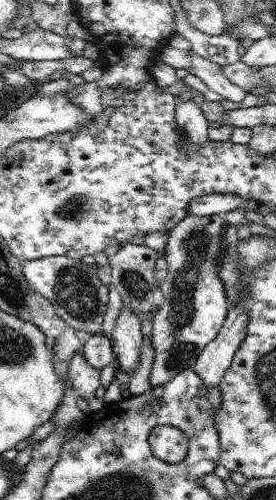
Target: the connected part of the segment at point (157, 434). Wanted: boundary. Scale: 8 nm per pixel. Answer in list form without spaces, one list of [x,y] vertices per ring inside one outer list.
[[[156,425],[150,431],[148,442],[152,454],[161,461],[176,464],[187,457],[188,437],[178,427]]]

